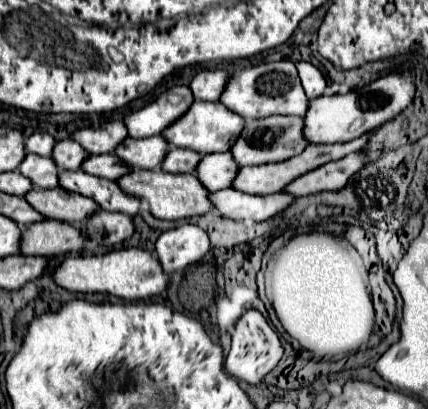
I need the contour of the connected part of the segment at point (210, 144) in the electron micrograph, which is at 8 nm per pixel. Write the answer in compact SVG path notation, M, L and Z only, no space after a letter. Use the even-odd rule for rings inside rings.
M195 100L195 104L191 104L191 108L187 110L187 116L183 116L171 128L167 128L163 136L167 136L171 146L191 148L199 154L213 154L213 152L227 152L235 144L243 128L245 128L243 116L237 116L235 112L225 108L221 102Z

